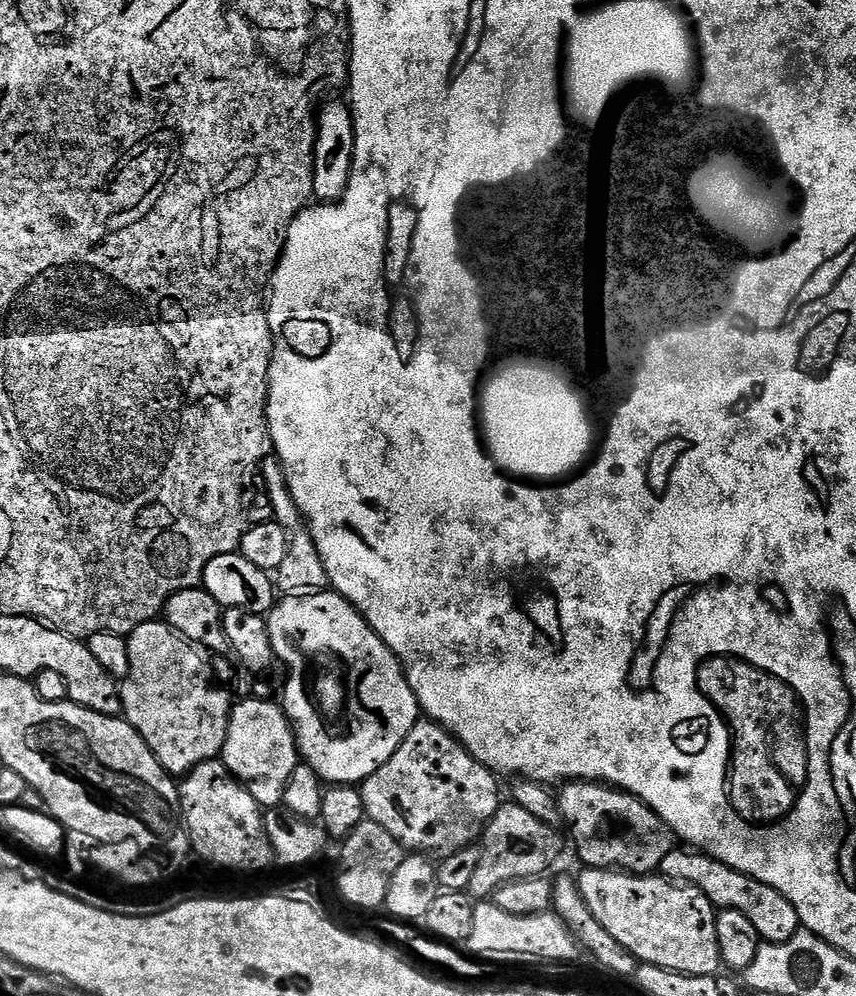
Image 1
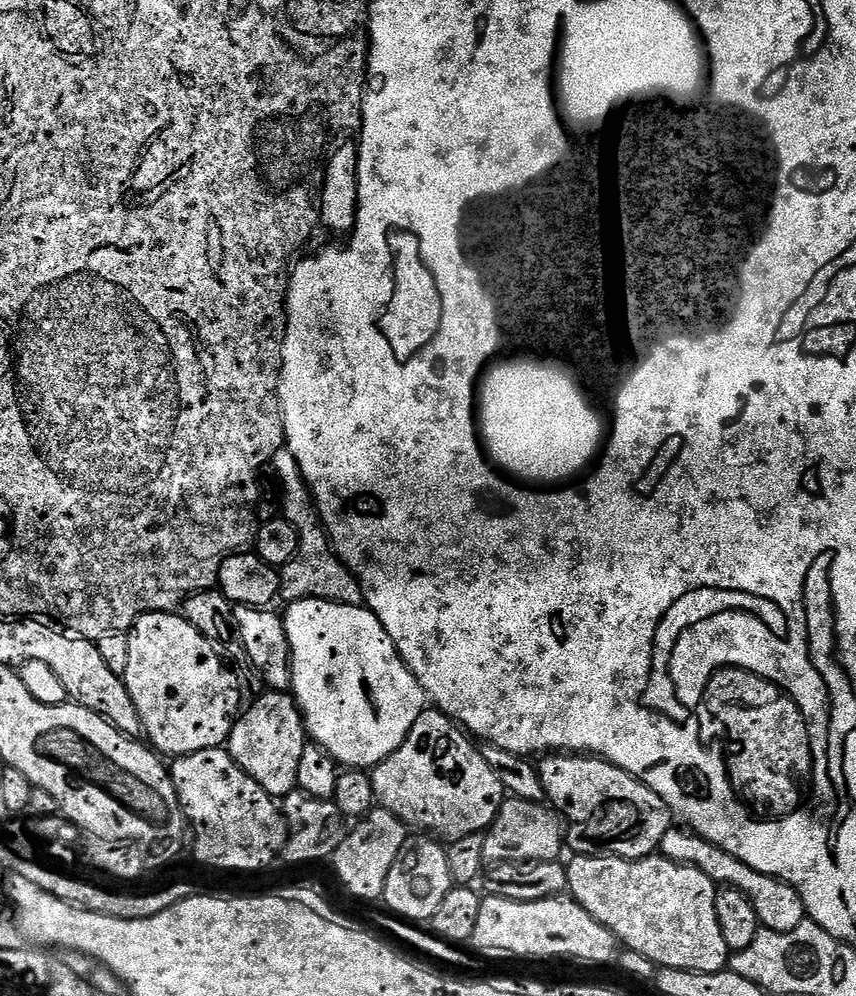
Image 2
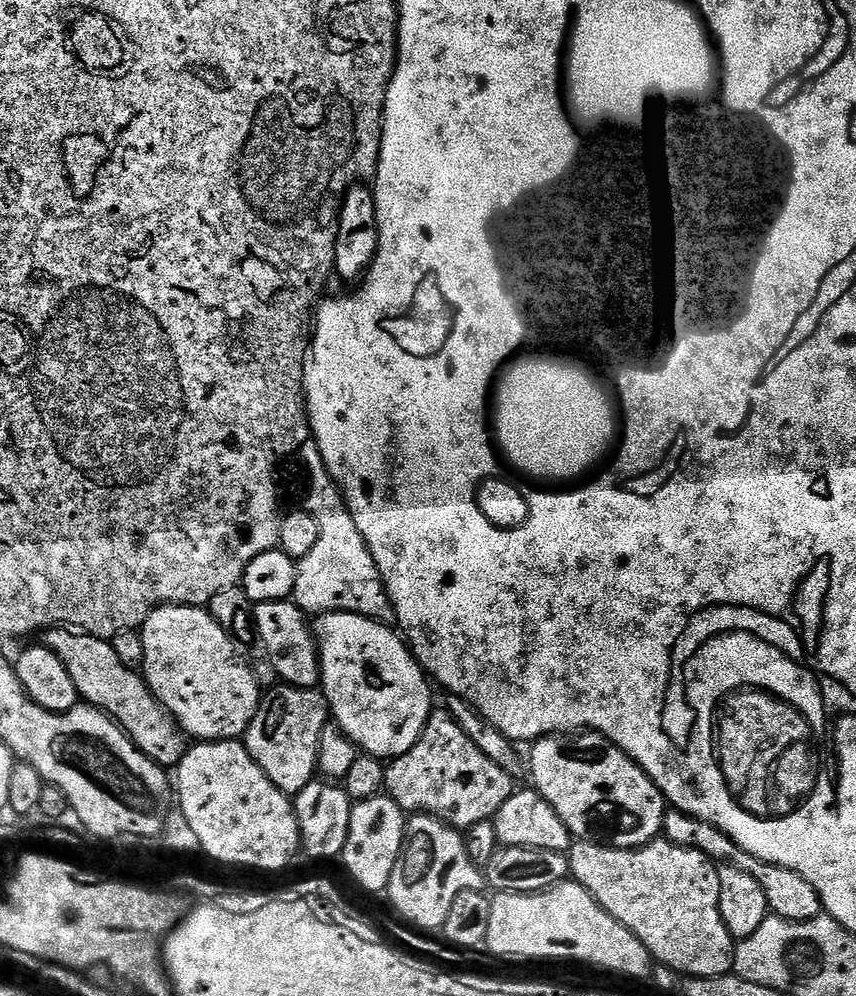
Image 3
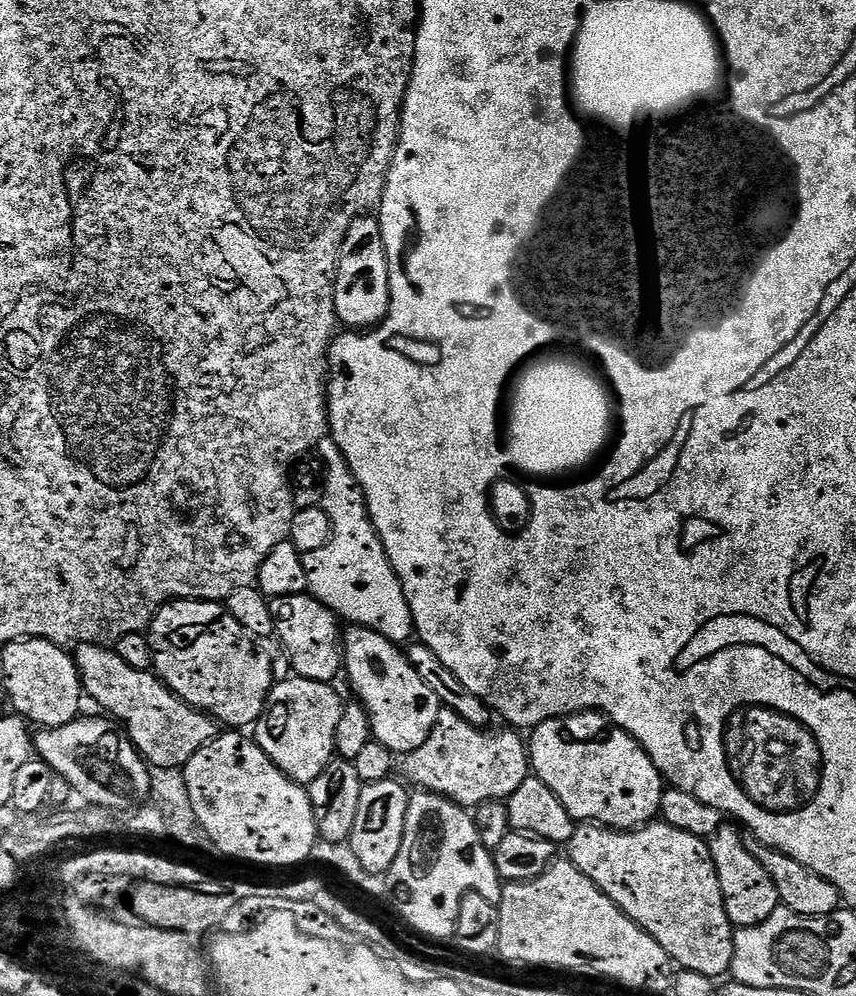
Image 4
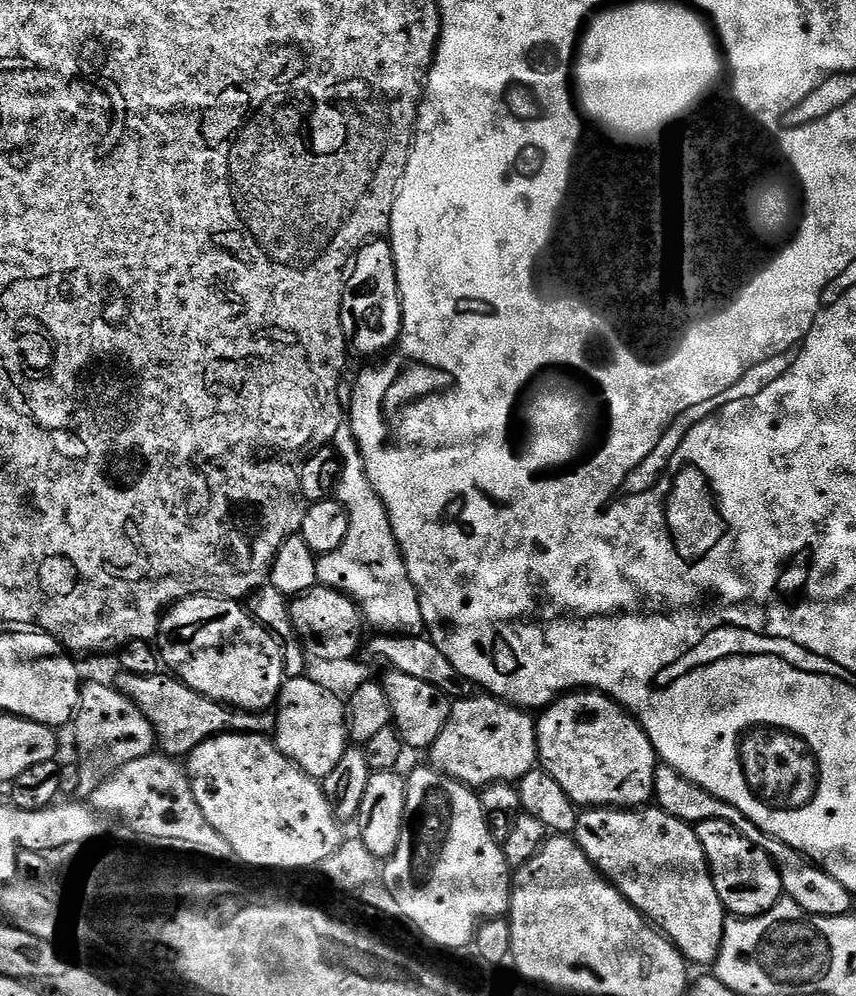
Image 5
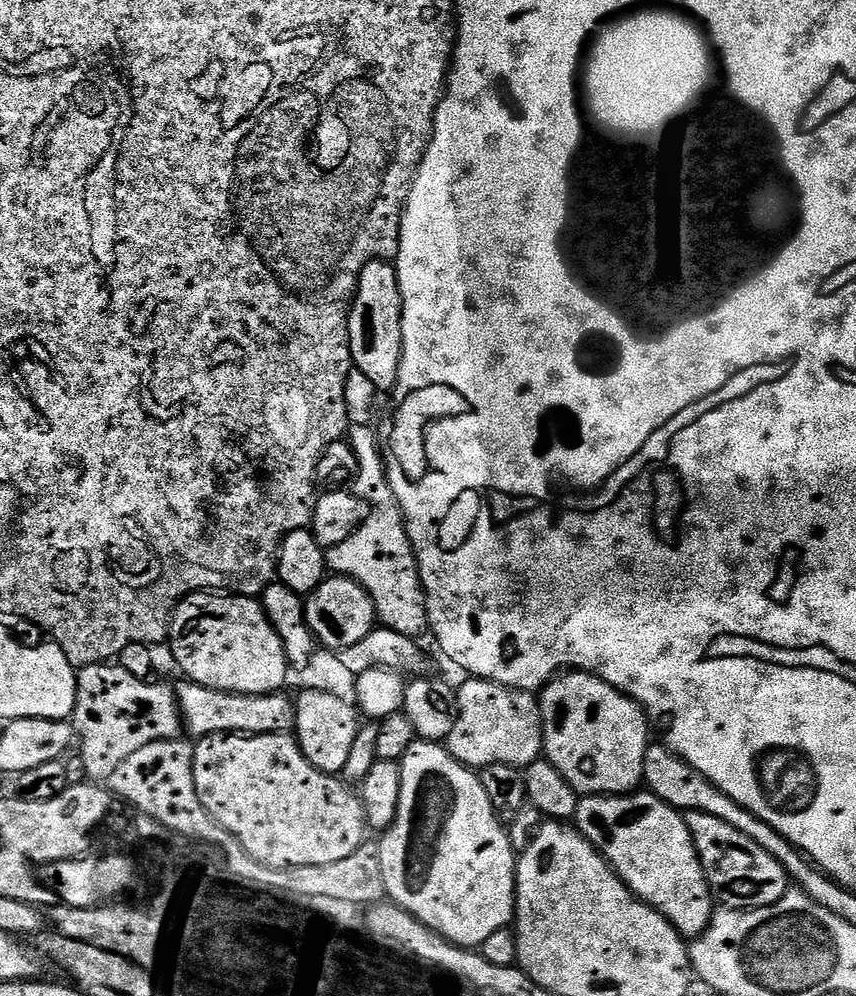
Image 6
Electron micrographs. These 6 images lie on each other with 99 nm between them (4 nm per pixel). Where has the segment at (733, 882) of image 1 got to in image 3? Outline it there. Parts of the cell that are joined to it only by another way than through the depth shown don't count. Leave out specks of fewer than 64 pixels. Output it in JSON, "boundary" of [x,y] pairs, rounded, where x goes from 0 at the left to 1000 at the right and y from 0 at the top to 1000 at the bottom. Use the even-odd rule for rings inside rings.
{"boundary":[[[783,813],[776,818],[775,838],[784,847],[791,847],[798,851],[814,851],[838,868],[852,867],[860,873],[876,878],[876,882],[881,882],[886,886],[886,890],[890,890],[890,894],[895,896],[897,914],[901,919],[911,920],[928,928],[938,924],[950,924],[951,921],[959,919],[960,913],[956,898],[951,894],[951,890],[946,890],[946,886],[942,886],[942,882],[928,878],[928,873],[918,873],[914,869],[890,865],[886,861],[881,861],[881,857],[871,857],[871,853],[867,853],[867,849],[859,847],[848,837],[843,837],[843,833],[839,833],[829,825],[818,823],[814,819],[807,819],[800,815]]]}

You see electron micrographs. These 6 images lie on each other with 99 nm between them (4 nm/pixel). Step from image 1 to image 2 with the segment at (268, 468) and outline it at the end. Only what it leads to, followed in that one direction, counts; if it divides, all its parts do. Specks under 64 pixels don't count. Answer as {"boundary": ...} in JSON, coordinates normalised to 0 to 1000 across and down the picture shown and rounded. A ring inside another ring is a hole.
{"boundary":[[[334,448],[326,450],[315,463],[315,470],[322,473],[325,481],[332,485],[332,514],[331,521],[338,522],[346,530],[350,538],[350,551],[346,553],[346,559],[332,567],[327,574],[327,596],[326,601],[332,604],[342,602],[356,602],[357,600],[376,600],[377,602],[389,602],[396,606],[425,606],[425,593],[421,591],[421,583],[411,577],[410,572],[400,565],[394,558],[391,549],[374,521],[371,507],[364,500],[364,491],[360,489],[359,481],[354,474],[346,467],[346,458]]]}

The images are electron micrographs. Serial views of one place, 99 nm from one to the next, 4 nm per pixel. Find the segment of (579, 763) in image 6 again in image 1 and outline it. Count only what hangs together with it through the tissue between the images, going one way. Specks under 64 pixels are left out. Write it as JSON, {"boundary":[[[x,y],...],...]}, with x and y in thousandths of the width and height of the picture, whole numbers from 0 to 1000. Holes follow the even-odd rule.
{"boundary":[[[675,783],[664,785],[653,792],[654,818],[660,824],[668,826],[668,847],[678,858],[679,868],[689,871],[714,871],[727,876],[736,876],[745,880],[765,877],[771,869],[771,862],[778,854],[776,839],[778,832],[771,826],[771,818],[759,809],[755,809],[744,799],[727,795],[700,785]]]}

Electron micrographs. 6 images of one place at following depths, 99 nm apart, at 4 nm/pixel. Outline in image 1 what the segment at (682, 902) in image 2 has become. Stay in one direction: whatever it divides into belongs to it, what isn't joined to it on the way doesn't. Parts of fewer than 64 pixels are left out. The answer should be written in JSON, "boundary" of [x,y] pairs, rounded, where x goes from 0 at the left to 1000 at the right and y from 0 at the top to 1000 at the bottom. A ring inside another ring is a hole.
{"boundary":[[[683,870],[682,877],[675,880],[673,889],[689,910],[689,918],[722,946],[722,950],[731,950],[736,958],[750,968],[773,970],[778,974],[796,976],[803,980],[835,980],[842,975],[841,955],[839,954],[839,934],[836,933],[838,913],[814,892],[794,886],[776,883],[770,878],[745,880],[736,876],[727,876],[714,871]]]}

